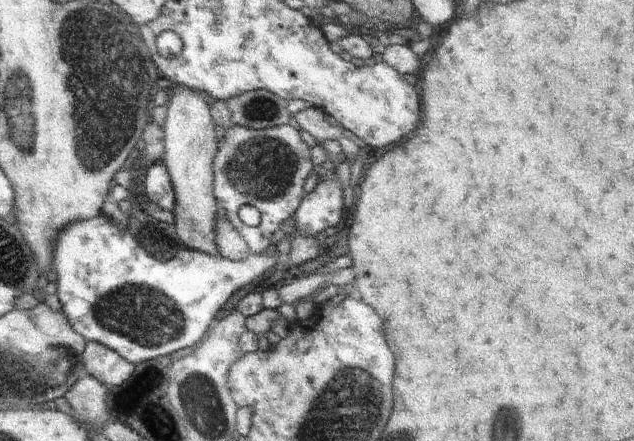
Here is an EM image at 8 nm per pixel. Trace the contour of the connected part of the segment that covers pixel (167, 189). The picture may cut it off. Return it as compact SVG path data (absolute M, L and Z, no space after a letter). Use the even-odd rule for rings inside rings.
M155 161L141 171L144 177L143 188L148 199L165 210L172 212L175 204L175 195L164 161Z

